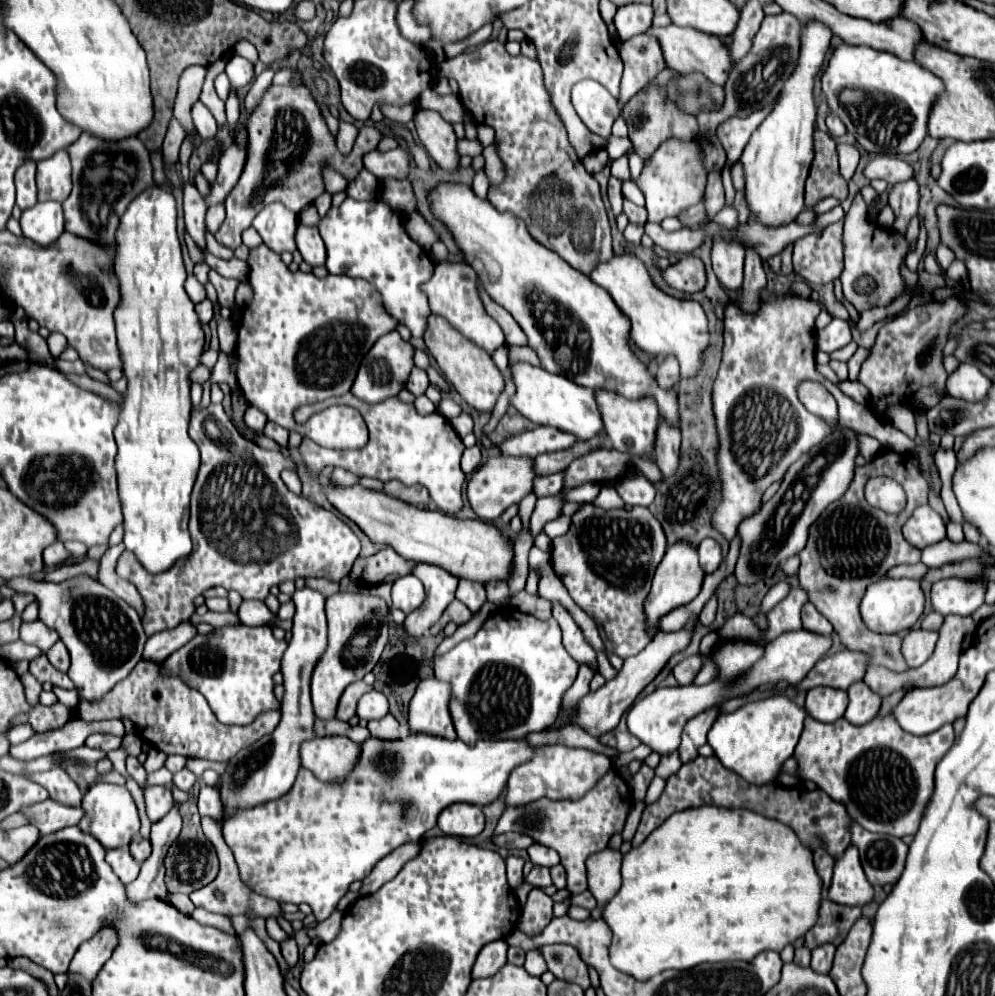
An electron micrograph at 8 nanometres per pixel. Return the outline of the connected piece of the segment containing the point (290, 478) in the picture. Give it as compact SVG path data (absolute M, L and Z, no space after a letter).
M284 469L282 471L282 481L286 483L286 487L292 491L292 493L300 493L300 489L302 489L302 485L300 485L300 479L298 479L298 475L292 471L292 469Z

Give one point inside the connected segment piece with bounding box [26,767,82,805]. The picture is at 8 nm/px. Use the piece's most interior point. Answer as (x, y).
(62, 788)

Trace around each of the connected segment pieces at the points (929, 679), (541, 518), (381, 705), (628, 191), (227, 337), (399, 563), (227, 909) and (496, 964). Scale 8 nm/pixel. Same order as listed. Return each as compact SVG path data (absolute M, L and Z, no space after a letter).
M948 615L940 627L940 641L934 655L924 667L914 669L914 675L918 675L918 685L942 685L952 679L958 669L962 639L976 628L970 617Z
M560 495L538 499L536 509L534 509L532 517L530 517L530 535L536 537L542 531L546 521L556 519L558 513L560 513L560 507L562 507L562 497Z
M372 689L372 691L364 693L364 697L360 697L360 701L358 701L360 719L370 721L370 719L382 719L386 715L388 715L388 699L380 691Z
M626 181L622 186L622 195L624 199L628 199L633 203L644 206L645 198L642 192L639 190L639 187L635 182Z
M213 304L214 320L217 323L217 332L219 339L219 348L225 353L231 353L235 347L235 339L237 339L237 332L234 321L224 319L220 314L220 305Z
M384 547L368 559L358 559L354 569L358 567L362 569L362 579L366 583L376 585L376 583L386 583L386 581L396 581L402 575L410 575L416 563L406 561L394 549Z
M202 817L202 829L204 829L204 835L212 841L212 845L214 845L214 849L216 849L216 853L218 853L220 873L218 873L218 877L216 877L212 883L208 883L206 887L202 887L202 889L198 889L198 891L194 891L194 893L190 895L192 903L194 903L196 907L202 907L202 909L210 911L210 913L220 913L220 915L228 915L228 917L230 917L230 915L244 915L246 911L254 911L254 913L256 913L258 917L262 917L262 919L274 915L274 917L278 917L280 927L292 937L294 931L292 931L290 923L282 917L280 905L278 905L276 901L272 901L272 899L268 899L268 897L262 897L262 895L250 891L248 887L244 887L244 883L242 883L240 875L238 875L238 865L236 865L236 861L234 861L234 855L232 855L230 847L226 845L224 837L222 837L222 825L218 825L212 817Z
M496 939L488 945L484 945L478 953L478 959L474 963L472 969L472 979L480 979L480 977L490 977L494 975L500 967L506 965L506 951L508 951L508 943L504 939Z

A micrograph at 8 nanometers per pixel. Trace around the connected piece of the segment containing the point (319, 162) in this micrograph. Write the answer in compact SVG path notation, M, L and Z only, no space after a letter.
M270 87L264 93L260 105L250 115L248 135L246 165L238 183L226 197L226 221L216 233L216 241L224 243L230 249L236 249L242 243L242 231L250 227L252 219L268 203L280 201L294 213L300 213L306 205L314 203L316 197L324 193L324 165L338 171L346 181L354 181L362 171L364 153L374 151L384 137L384 133L376 127L362 127L352 151L348 155L342 155L336 147L334 135L330 133L320 113L316 99L306 87Z

